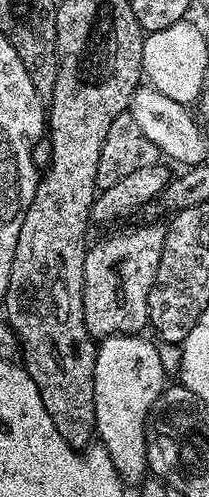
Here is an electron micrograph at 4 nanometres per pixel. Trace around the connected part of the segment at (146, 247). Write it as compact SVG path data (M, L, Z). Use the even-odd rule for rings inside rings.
M153 223L150 227L133 227L130 231L121 231L118 235L113 235L110 239L105 239L102 243L97 243L88 248L85 253L85 268L83 269L83 317L90 335L94 340L107 339L111 335L136 335L146 330L149 321L149 294L157 278L159 261L163 257L163 241L165 240L165 227L162 224Z

